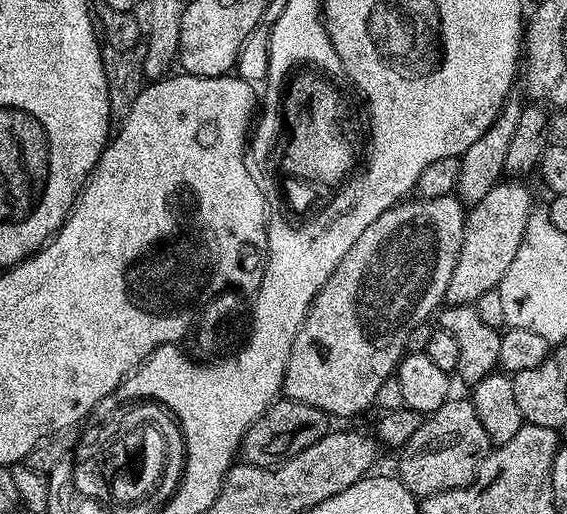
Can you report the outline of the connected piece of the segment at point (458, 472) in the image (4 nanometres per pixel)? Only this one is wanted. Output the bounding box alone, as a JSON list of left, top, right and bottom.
[397,396,493,496]

